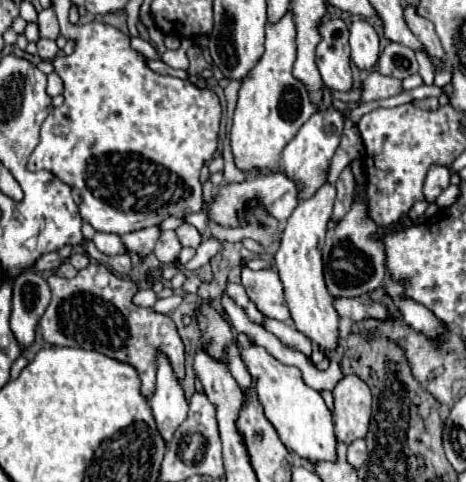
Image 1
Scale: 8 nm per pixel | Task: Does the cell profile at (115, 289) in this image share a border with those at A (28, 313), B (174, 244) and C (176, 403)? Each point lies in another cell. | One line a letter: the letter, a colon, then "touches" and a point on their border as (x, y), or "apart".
A: touches (47, 304)
B: apart
C: touches (155, 370)

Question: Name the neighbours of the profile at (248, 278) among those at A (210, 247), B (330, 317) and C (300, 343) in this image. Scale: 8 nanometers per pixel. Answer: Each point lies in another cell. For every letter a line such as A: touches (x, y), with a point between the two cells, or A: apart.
A: apart
B: touches (283, 292)
C: touches (277, 319)

